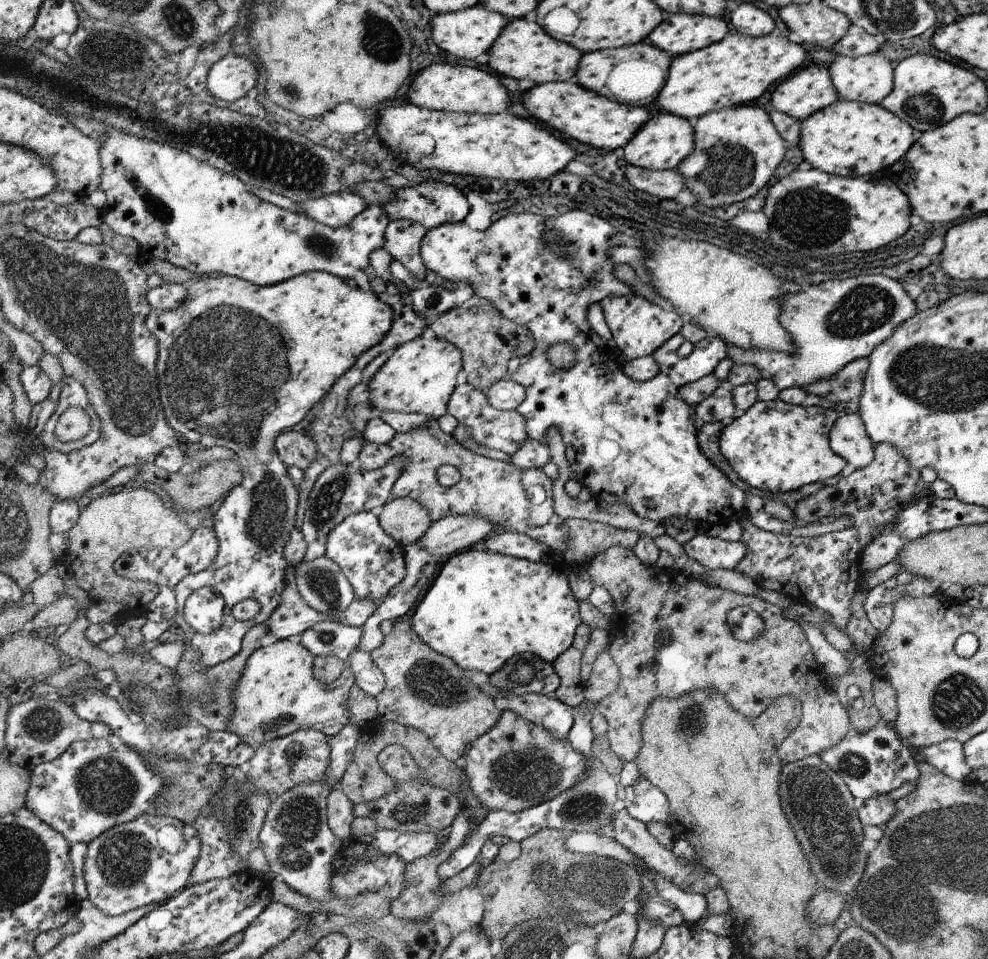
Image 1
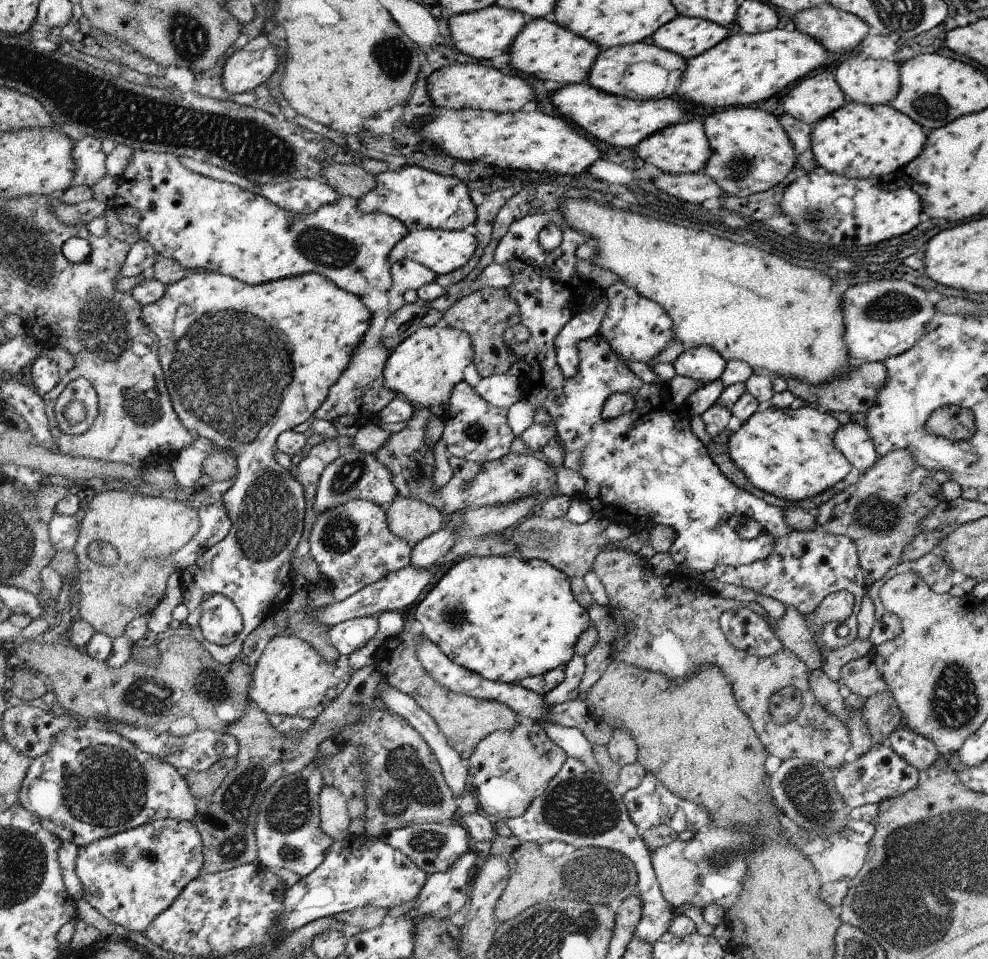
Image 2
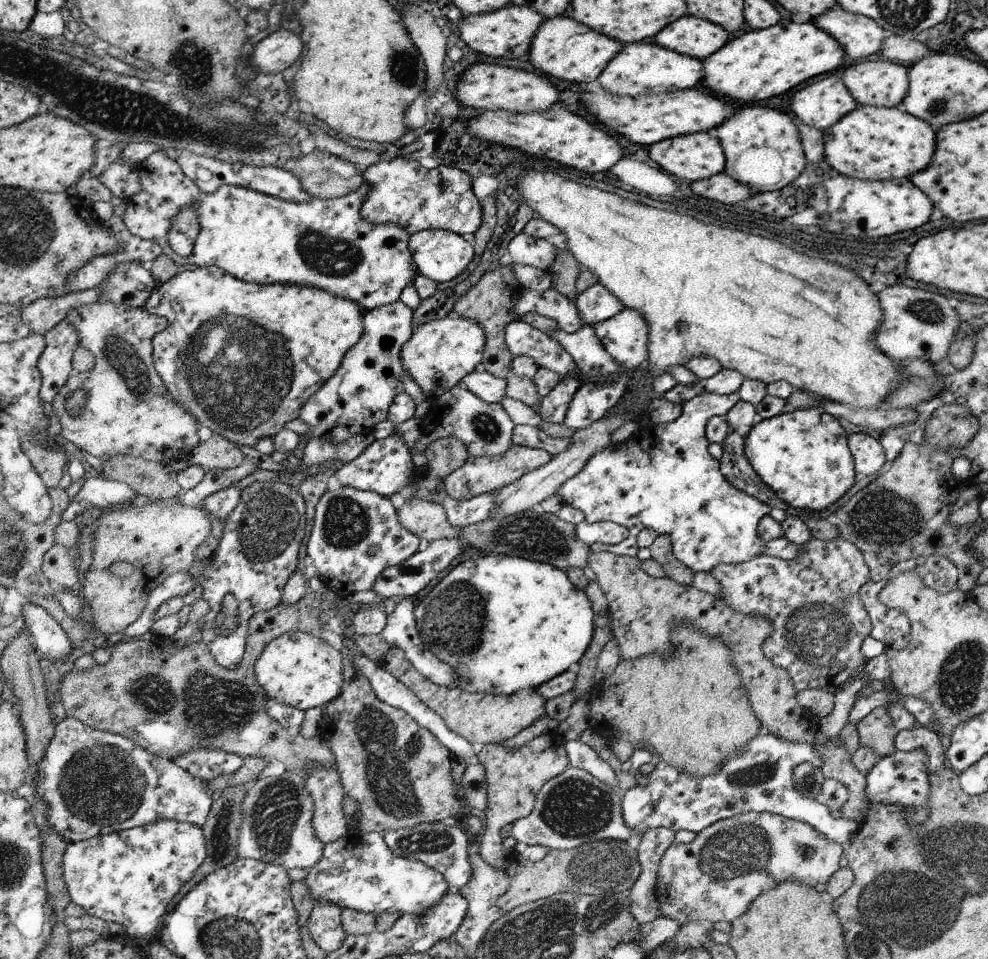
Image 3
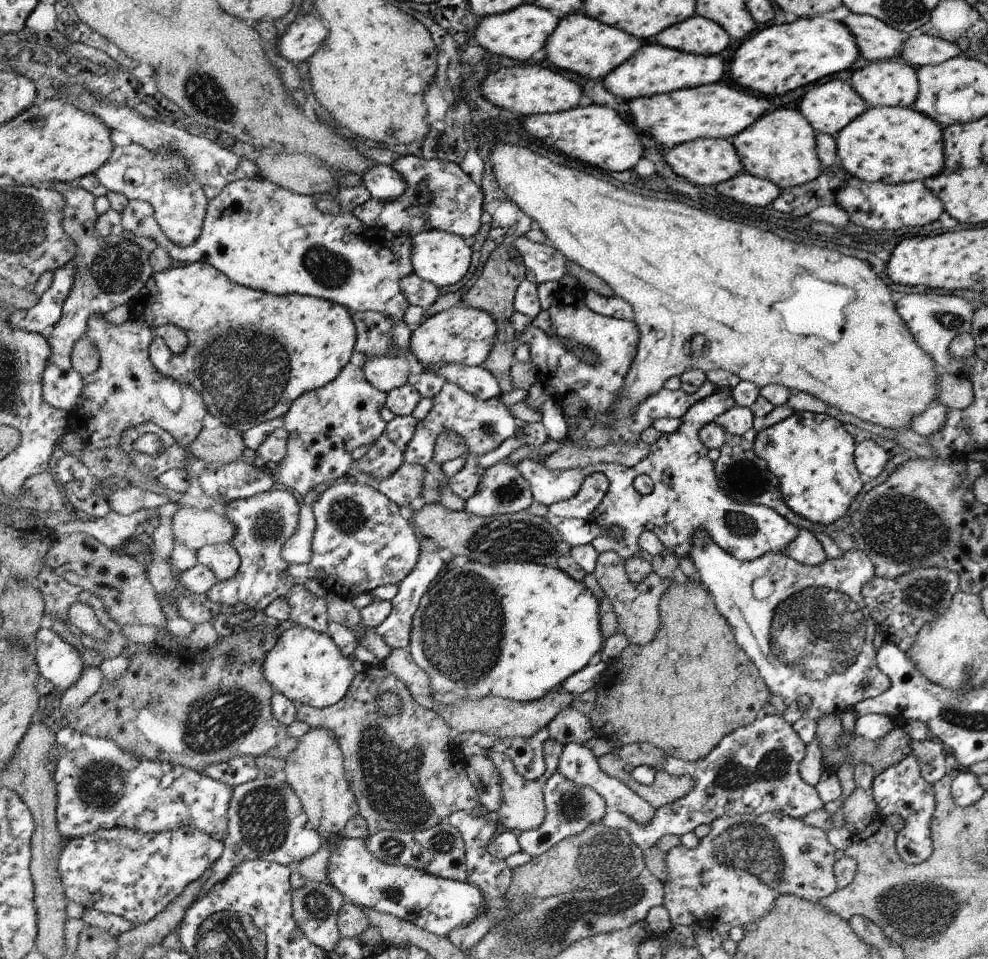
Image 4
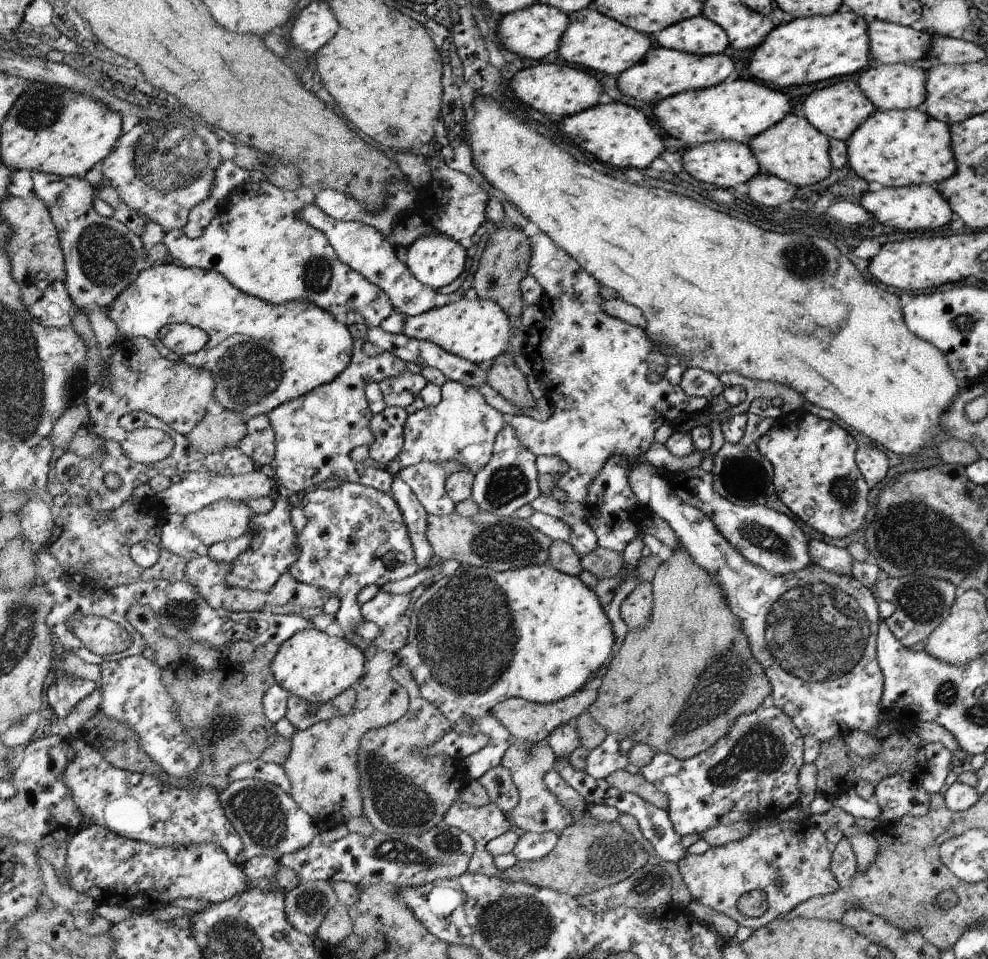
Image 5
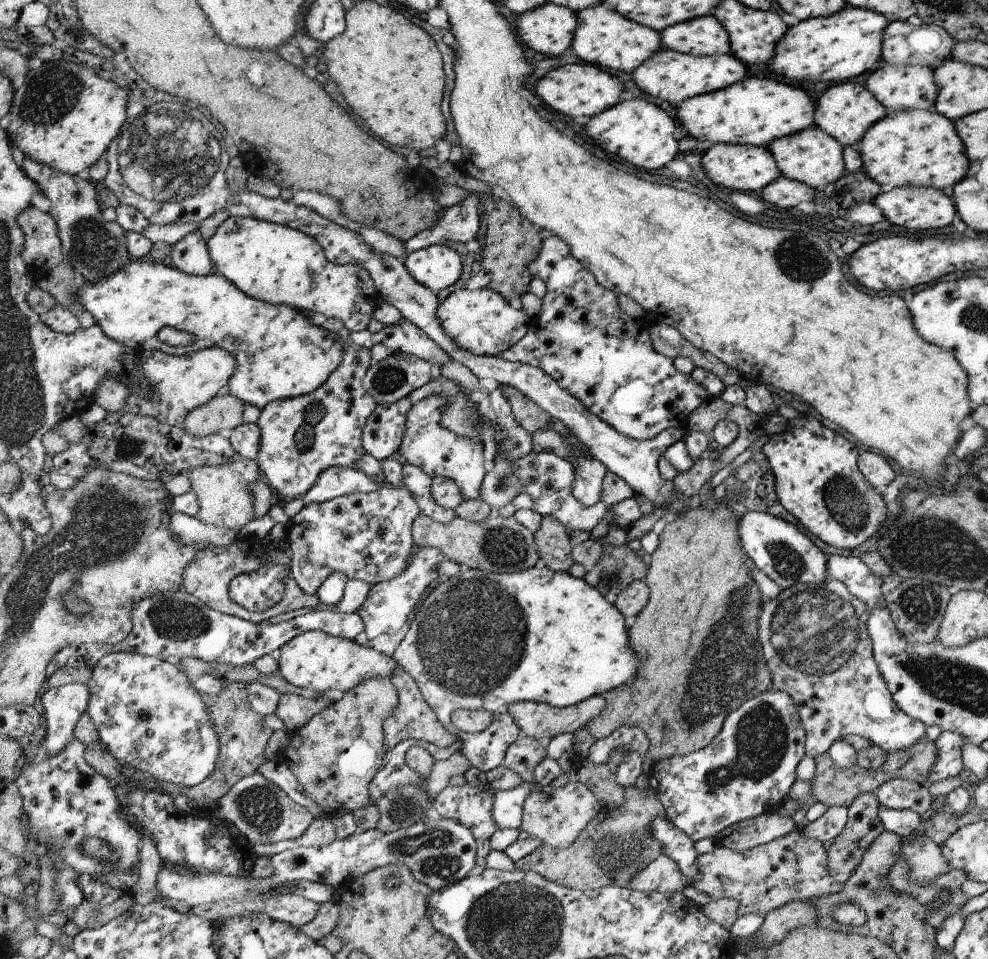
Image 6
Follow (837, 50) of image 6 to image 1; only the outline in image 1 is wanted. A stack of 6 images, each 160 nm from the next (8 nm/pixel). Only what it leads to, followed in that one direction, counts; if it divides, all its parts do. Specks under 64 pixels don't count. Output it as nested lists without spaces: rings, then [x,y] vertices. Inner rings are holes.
[[[740,33],[729,34],[722,41],[715,42],[706,48],[675,55],[666,84],[651,107],[657,112],[678,115],[694,121],[698,117],[720,109],[753,104],[774,82],[784,80],[787,76],[790,77],[794,70],[798,70],[804,58],[806,58],[806,52],[802,44],[800,46],[792,44],[792,38],[779,36],[778,33],[761,37],[749,37]]]

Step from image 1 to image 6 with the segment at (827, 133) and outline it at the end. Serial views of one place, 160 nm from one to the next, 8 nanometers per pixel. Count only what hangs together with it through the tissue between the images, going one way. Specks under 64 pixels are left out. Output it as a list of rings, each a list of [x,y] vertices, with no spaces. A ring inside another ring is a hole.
[[[912,109],[907,111],[888,112],[883,120],[872,126],[864,138],[858,142],[864,168],[862,170],[879,185],[888,184],[894,187],[934,187],[937,189],[952,189],[967,176],[970,170],[969,158],[965,150],[963,139],[955,129],[955,123],[943,114],[932,109]]]

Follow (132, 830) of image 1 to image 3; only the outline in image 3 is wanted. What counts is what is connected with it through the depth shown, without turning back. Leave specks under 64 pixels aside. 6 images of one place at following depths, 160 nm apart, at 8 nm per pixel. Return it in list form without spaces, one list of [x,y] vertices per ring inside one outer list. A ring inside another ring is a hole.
[[[163,820],[154,825],[136,827],[94,837],[89,841],[69,843],[65,854],[65,879],[73,901],[88,914],[123,924],[134,939],[154,936],[181,890],[195,877],[207,858],[207,838],[203,827],[184,821]]]

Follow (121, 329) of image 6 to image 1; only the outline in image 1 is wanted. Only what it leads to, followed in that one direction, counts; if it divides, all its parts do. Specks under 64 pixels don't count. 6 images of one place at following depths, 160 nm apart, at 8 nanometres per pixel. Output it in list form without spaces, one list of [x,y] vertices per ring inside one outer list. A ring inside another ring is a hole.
[[[310,271],[299,274],[294,278],[287,281],[275,284],[260,286],[250,281],[233,277],[230,275],[215,275],[215,276],[202,276],[202,279],[189,287],[189,297],[187,301],[175,311],[165,311],[160,309],[152,309],[151,316],[147,318],[147,325],[150,330],[159,338],[160,352],[159,352],[159,381],[160,390],[163,398],[164,408],[167,412],[168,420],[171,425],[179,432],[183,441],[194,442],[200,444],[202,448],[209,449],[210,447],[221,446],[231,448],[237,454],[237,461],[244,466],[245,474],[244,480],[228,494],[228,498],[224,499],[224,503],[220,505],[214,516],[214,526],[216,538],[219,545],[216,558],[213,564],[205,571],[199,572],[197,575],[187,576],[177,587],[177,599],[179,602],[179,611],[176,615],[176,624],[180,628],[180,632],[184,634],[186,642],[192,649],[200,651],[201,659],[199,664],[206,669],[220,663],[230,661],[232,657],[240,652],[243,644],[243,638],[252,627],[266,623],[271,614],[275,612],[282,600],[282,592],[284,585],[286,585],[286,570],[287,564],[282,556],[282,548],[290,536],[290,530],[294,526],[296,518],[296,502],[298,502],[298,492],[292,484],[292,479],[288,478],[287,467],[284,466],[283,459],[279,457],[276,452],[275,442],[282,430],[288,430],[292,426],[296,426],[306,412],[324,398],[324,394],[332,388],[332,384],[338,380],[338,376],[342,376],[348,368],[352,368],[352,364],[356,362],[356,358],[366,350],[379,345],[383,338],[390,333],[391,326],[394,325],[395,313],[392,307],[386,302],[382,302],[380,297],[368,289],[362,290],[355,283],[347,279],[340,278],[339,276],[330,274],[326,271]],[[202,587],[214,587],[224,599],[225,607],[223,610],[223,619],[220,623],[219,629],[213,630],[211,633],[204,634],[198,632],[188,621],[186,610],[188,599]],[[253,598],[256,602],[260,603],[260,612],[249,621],[238,621],[230,612],[232,607],[242,600]]]

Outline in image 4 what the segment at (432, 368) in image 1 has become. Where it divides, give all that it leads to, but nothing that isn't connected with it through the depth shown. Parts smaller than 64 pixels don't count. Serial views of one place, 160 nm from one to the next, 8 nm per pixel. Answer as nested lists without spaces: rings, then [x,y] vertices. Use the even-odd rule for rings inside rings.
[[[461,304],[427,316],[412,331],[410,352],[426,366],[430,364],[464,364],[482,366],[490,357],[499,336],[499,326],[487,311]]]

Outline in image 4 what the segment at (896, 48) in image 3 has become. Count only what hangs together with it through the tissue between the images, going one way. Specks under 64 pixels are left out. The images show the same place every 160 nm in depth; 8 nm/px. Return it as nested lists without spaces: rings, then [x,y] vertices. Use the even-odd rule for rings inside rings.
[[[908,34],[908,42],[902,46],[900,59],[916,69],[924,65],[937,65],[960,56],[958,46],[929,34]]]

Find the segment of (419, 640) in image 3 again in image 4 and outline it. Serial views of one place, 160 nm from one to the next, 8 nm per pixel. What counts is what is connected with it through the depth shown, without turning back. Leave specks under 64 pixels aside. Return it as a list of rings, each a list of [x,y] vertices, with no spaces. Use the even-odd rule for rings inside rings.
[[[424,546],[422,552],[423,554],[419,558],[419,563],[412,570],[412,573],[408,574],[408,577],[404,578],[404,581],[398,584],[398,592],[391,601],[392,612],[390,612],[390,616],[382,624],[378,624],[374,628],[374,632],[390,646],[390,649],[409,647],[413,615],[418,609],[418,604],[422,596],[428,591],[428,586],[431,586],[432,581],[438,576],[438,573],[442,570],[442,566],[445,564],[437,553],[437,550],[426,549]]]

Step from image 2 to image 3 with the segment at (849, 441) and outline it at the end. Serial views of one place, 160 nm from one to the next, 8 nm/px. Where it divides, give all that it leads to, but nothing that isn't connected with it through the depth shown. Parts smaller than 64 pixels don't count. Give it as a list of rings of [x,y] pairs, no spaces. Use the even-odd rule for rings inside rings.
[[[853,433],[850,437],[850,450],[856,461],[857,473],[874,474],[884,468],[884,450],[874,433]]]

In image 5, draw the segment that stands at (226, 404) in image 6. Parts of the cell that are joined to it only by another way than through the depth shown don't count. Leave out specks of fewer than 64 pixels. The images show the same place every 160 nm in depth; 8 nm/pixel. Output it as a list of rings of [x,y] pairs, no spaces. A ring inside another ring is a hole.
[[[224,409],[220,414],[207,413],[188,438],[208,456],[237,446],[247,434],[246,420],[241,414]]]

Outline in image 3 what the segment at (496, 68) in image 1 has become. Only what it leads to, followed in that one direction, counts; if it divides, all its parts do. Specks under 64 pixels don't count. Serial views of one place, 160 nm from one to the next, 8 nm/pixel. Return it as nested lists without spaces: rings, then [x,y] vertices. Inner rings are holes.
[[[564,14],[544,20],[532,42],[528,59],[537,72],[579,85],[596,80],[622,48],[623,44],[618,40],[600,34],[584,23],[571,19],[569,14]]]

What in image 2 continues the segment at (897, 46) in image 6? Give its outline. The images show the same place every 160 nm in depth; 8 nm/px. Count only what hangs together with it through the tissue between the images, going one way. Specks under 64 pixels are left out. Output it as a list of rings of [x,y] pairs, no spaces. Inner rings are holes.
[[[830,2],[793,13],[791,26],[818,40],[832,54],[855,54],[870,28],[858,15],[837,9]]]

